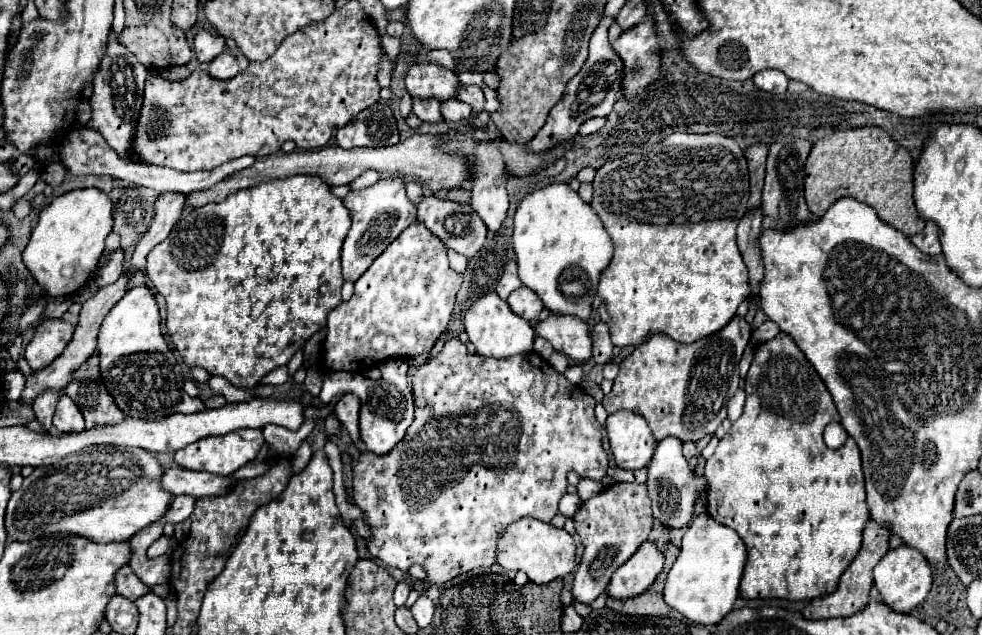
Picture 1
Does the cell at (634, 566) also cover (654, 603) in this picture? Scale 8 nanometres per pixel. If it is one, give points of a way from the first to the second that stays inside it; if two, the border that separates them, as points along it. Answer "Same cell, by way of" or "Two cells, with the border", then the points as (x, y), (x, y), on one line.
Two cells, with the border (609, 597), (627, 600), (634, 598), (634, 596), (639, 596), (652, 585), (652, 582), (662, 572)

